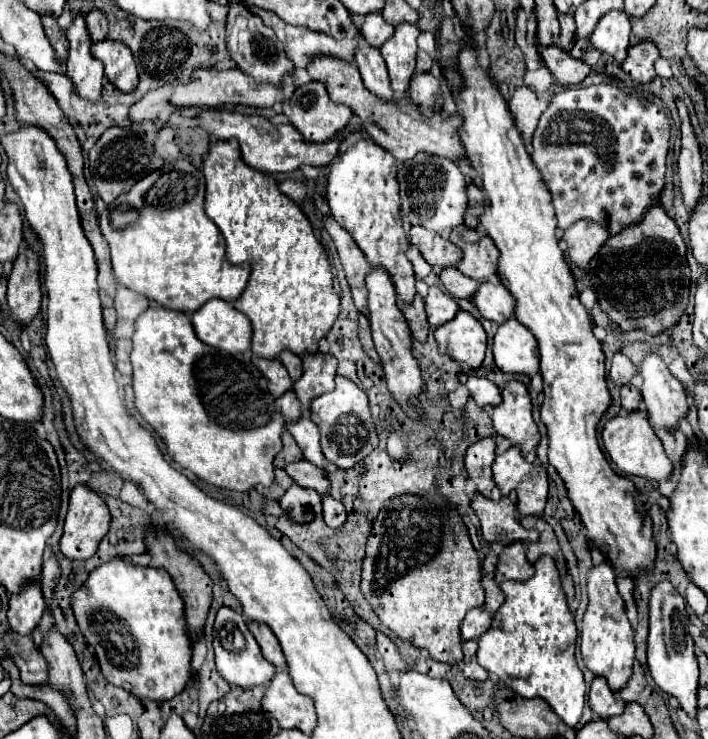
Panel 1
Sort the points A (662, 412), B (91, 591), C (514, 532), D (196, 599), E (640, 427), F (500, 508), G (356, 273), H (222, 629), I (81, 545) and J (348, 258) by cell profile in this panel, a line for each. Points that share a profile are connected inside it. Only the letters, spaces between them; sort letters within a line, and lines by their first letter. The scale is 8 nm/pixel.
A
B
C F
D
E
G J
H
I

